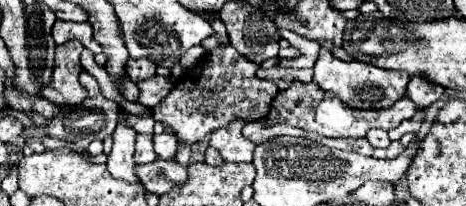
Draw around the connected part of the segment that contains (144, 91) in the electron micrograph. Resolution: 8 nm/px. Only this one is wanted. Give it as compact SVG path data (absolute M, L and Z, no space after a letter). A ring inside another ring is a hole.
M151 77L151 79L145 79L145 81L139 81L137 87L139 87L139 103L141 105L147 105L147 107L155 107L163 97L167 97L171 93L171 89L175 87L177 79L173 77Z

